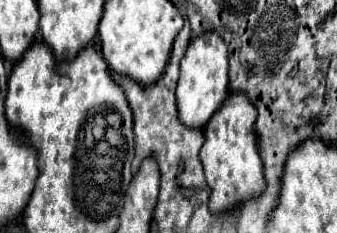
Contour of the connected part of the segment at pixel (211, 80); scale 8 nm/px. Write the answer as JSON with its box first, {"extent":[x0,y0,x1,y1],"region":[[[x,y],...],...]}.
{"extent":[176,34,228,128],"region":[[[204,34],[190,42],[182,62],[180,62],[180,78],[176,86],[176,104],[180,120],[188,126],[204,128],[208,118],[222,106],[224,98],[228,98],[228,48],[218,34]]]}

